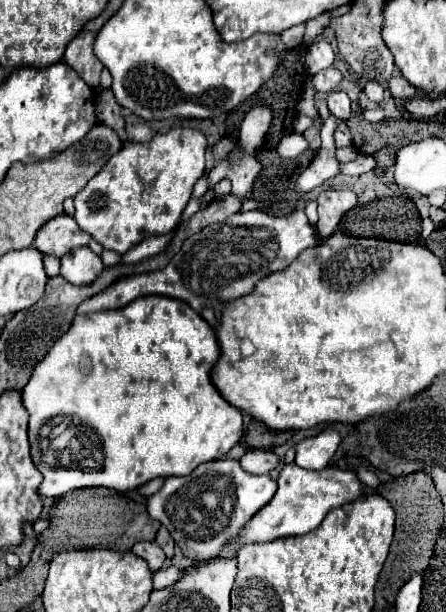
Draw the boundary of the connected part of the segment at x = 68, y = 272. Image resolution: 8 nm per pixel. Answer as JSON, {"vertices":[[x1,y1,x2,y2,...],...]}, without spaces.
{"vertices":[[88,246,64,254,60,258,60,264,62,264,60,276,66,278,70,284,78,284,78,286,90,284,90,280,94,280,104,270,100,256,94,254]]}

